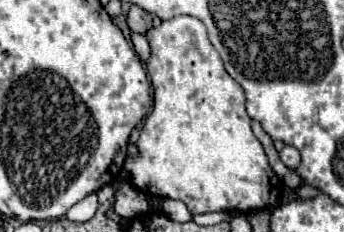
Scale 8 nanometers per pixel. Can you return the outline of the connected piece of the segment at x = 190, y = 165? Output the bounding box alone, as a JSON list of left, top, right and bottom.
[124,16,282,214]

